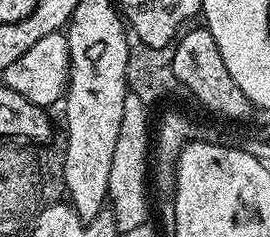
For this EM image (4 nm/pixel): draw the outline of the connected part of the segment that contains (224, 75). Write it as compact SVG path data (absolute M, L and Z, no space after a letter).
M205 28L189 30L177 39L170 60L179 87L187 86L191 96L214 114L223 114L226 118L242 118L246 113L251 113L252 107L248 96L244 96L244 92L236 88L236 80L228 76L228 68L224 68L224 60L220 60L220 48L216 48L212 32Z

